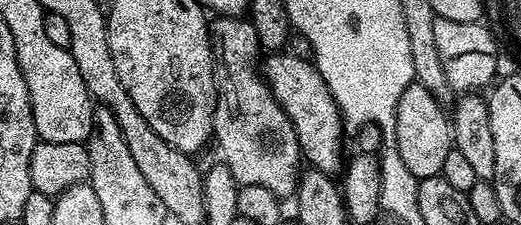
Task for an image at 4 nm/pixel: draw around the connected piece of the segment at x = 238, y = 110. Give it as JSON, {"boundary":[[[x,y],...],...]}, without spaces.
{"boundary":[[[243,16],[210,19],[209,29],[217,55],[217,93],[215,95],[214,141],[219,141],[222,161],[233,172],[240,187],[260,185],[280,200],[296,193],[301,175],[301,155],[297,132],[287,113],[277,104],[257,67],[261,47],[253,24]]]}

